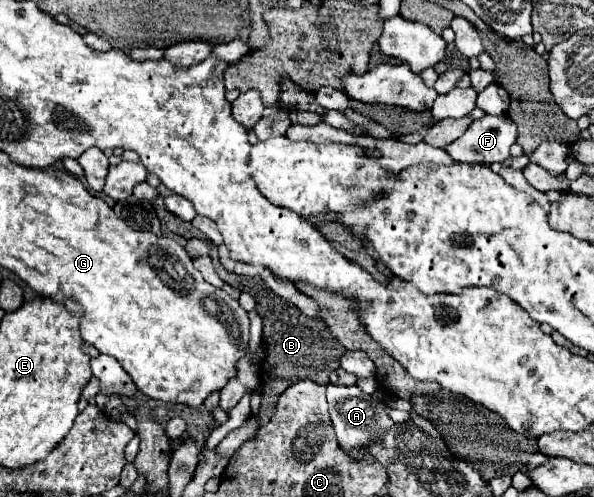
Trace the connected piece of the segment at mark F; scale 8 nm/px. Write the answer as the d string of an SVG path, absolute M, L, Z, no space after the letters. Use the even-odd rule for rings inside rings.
M483 116L455 142L447 144L447 152L455 162L495 164L509 158L509 148L517 140L517 124L507 116Z

